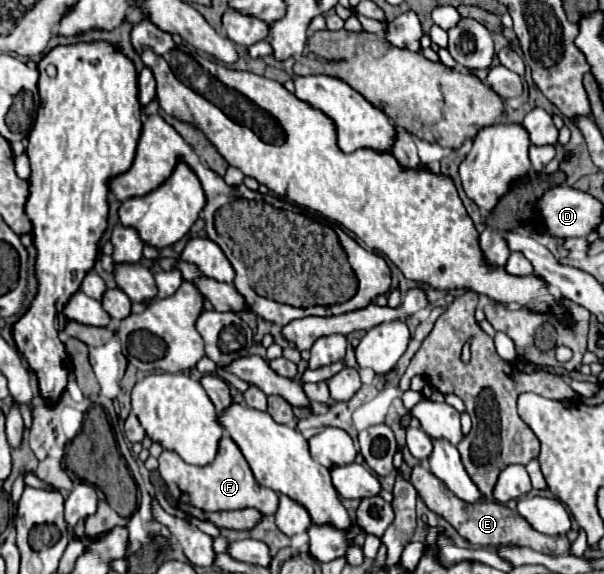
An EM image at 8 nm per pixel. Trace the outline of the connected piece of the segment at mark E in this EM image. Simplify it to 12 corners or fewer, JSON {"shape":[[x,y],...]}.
{"shape":[[428,467],[410,483],[430,511],[466,541],[526,545],[546,555],[570,549],[500,503],[462,503]]}

